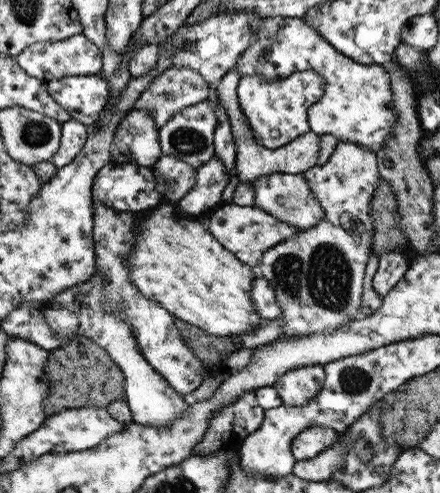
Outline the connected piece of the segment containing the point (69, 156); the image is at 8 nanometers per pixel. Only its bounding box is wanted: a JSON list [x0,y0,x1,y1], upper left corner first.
[49,120,90,169]

